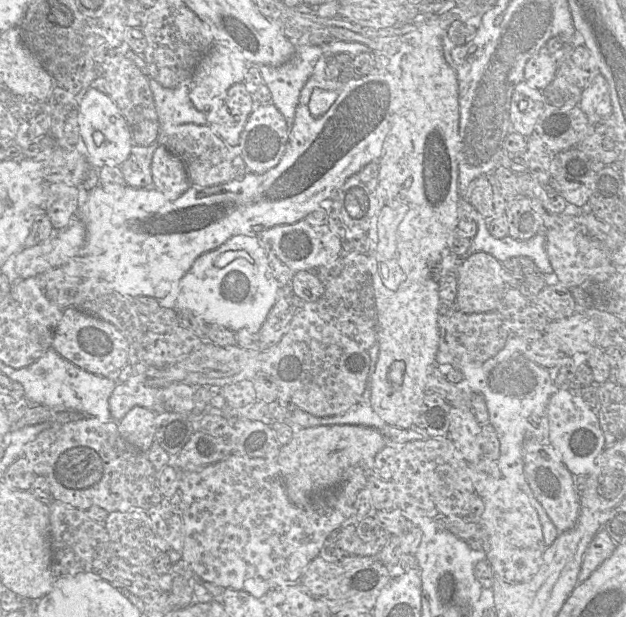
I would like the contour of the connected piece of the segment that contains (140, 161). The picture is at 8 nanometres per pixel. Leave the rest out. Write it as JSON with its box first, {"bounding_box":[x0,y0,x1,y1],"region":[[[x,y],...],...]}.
{"bounding_box":[120,143,159,188],"region":[[[159,143],[150,146],[134,145],[129,157],[120,165],[124,180],[133,188],[154,187],[151,173],[151,162]]]}

